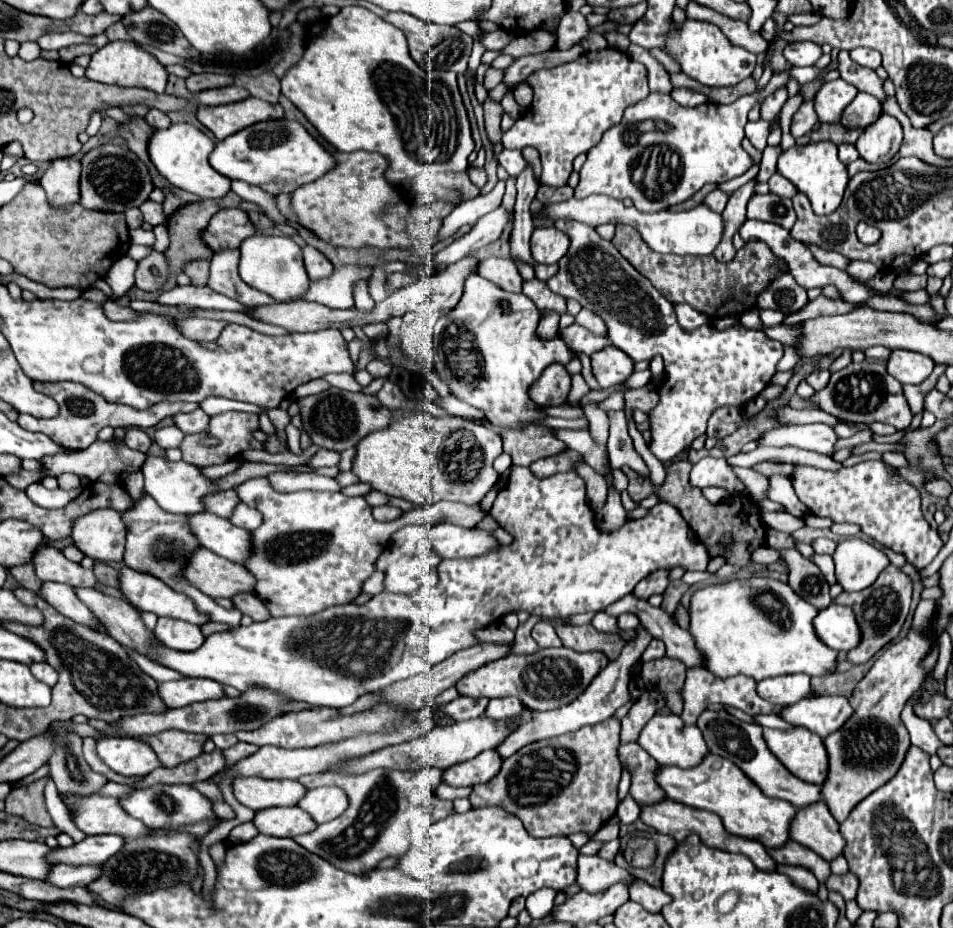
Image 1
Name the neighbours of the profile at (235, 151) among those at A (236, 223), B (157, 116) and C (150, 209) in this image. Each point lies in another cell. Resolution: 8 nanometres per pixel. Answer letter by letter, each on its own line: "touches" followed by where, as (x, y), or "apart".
A: apart
B: apart
C: apart

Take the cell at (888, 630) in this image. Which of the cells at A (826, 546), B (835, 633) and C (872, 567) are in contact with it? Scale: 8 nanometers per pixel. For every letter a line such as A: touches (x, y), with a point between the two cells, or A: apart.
A: apart
B: touches (856, 619)
C: touches (869, 585)

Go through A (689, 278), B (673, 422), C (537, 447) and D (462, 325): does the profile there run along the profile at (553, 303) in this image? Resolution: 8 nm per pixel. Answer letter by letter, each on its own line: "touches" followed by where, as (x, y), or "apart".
A: apart
B: touches (553, 291)
C: apart
D: touches (532, 301)

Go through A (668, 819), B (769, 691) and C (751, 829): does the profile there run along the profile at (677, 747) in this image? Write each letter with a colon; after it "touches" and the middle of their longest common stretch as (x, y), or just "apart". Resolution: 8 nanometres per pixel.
A: apart
B: apart
C: touches (685, 767)

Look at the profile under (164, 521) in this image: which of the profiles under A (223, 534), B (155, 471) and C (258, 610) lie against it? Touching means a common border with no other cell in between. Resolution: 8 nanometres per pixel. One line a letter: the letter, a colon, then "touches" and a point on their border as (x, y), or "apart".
A: touches (189, 532)
B: touches (163, 507)
C: touches (239, 610)

